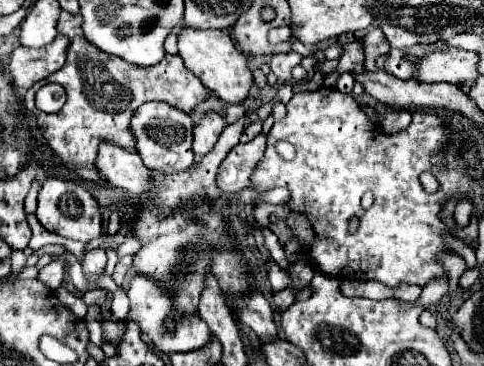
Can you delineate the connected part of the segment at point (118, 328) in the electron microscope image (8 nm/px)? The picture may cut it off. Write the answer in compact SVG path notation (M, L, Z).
M105 320L101 323L101 327L103 327L103 337L105 337L105 341L109 341L109 343L113 343L113 345L119 345L119 343L121 343L121 339L123 339L123 335L125 335L126 322Z

